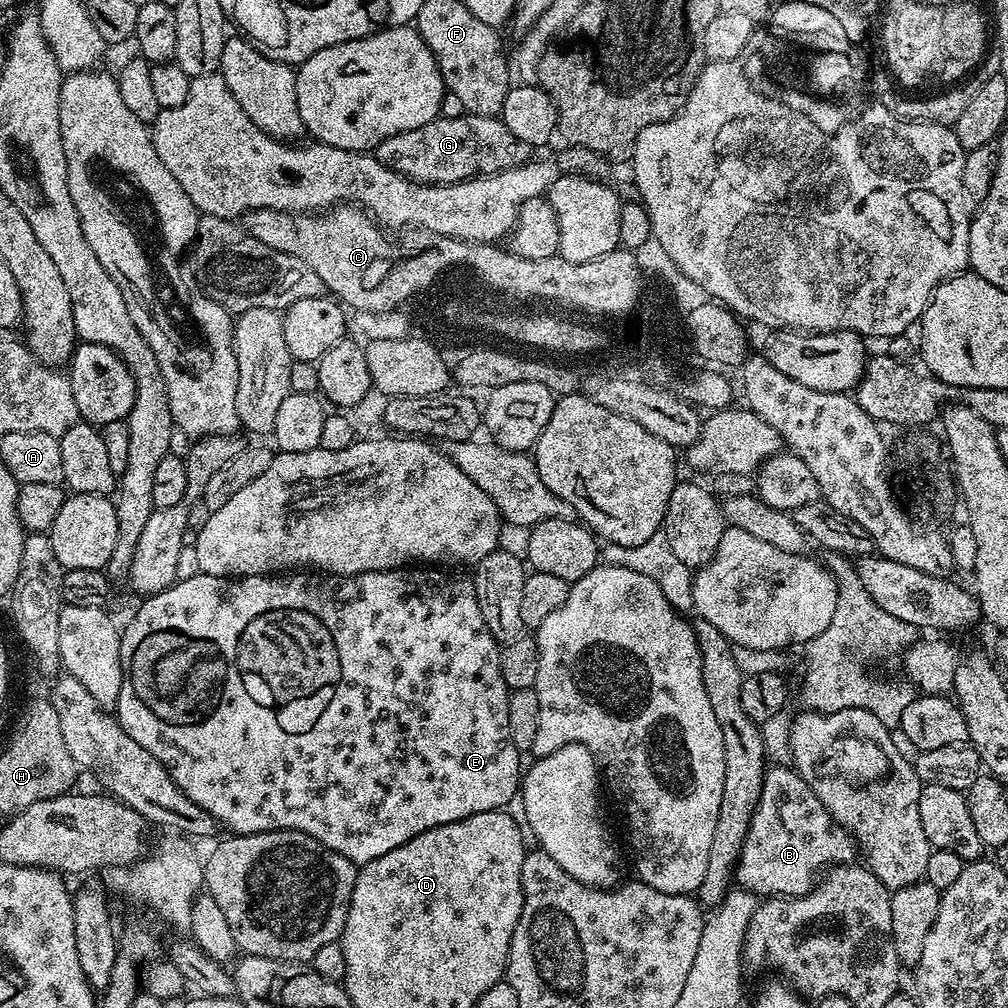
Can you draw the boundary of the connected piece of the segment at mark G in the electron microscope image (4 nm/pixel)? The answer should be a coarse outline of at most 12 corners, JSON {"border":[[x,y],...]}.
{"border":[[439,116],[374,155],[420,183],[525,164],[503,119]]}

